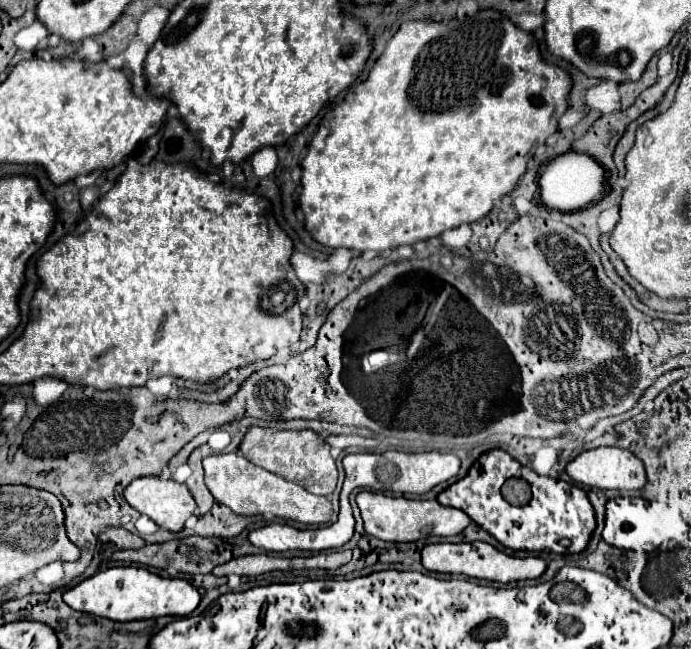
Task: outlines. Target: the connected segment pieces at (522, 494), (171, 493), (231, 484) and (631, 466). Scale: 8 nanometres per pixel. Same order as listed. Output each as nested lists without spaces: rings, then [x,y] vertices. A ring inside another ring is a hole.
[[[492,449],[480,455],[480,459],[470,467],[466,477],[444,489],[438,495],[438,501],[442,505],[462,509],[470,515],[474,523],[494,535],[502,545],[516,551],[552,551],[560,555],[580,553],[586,549],[590,535],[596,527],[594,507],[588,501],[588,495],[578,485],[538,475],[532,469],[520,465],[516,459],[512,459],[504,449]],[[500,487],[504,497],[500,495]]]
[[[138,477],[134,479],[126,489],[124,489],[124,497],[128,501],[130,507],[134,507],[136,511],[148,515],[158,527],[168,529],[168,531],[182,531],[186,519],[194,513],[196,503],[192,499],[192,493],[188,491],[186,485],[180,485],[176,481],[164,481],[160,477]]]
[[[218,453],[204,459],[206,487],[214,499],[230,507],[236,515],[264,515],[270,513],[280,519],[298,521],[304,525],[320,525],[330,521],[330,499],[322,495],[312,495],[298,483],[286,481],[284,477],[270,473],[248,459],[242,459],[240,453]]]
[[[598,447],[598,449],[582,451],[576,459],[572,459],[566,465],[566,473],[578,483],[598,489],[642,489],[646,485],[644,463],[628,449],[620,449],[620,447]]]

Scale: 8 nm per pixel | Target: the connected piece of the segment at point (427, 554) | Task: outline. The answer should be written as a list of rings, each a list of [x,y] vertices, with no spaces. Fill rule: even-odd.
[[[434,543],[426,545],[422,549],[422,565],[428,571],[436,573],[452,573],[452,575],[466,575],[466,577],[476,577],[476,579],[488,579],[488,581],[498,581],[498,583],[510,583],[510,581],[524,581],[524,579],[536,579],[544,573],[546,563],[540,557],[510,557],[490,543],[478,543],[478,549],[470,543]]]

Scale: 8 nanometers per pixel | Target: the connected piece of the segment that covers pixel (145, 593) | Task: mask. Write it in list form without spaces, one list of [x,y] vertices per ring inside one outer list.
[[[112,567],[98,571],[90,579],[84,579],[76,587],[64,593],[64,603],[76,611],[106,617],[112,621],[136,621],[156,617],[186,617],[198,603],[200,593],[184,579],[168,579],[154,575],[140,567]]]

